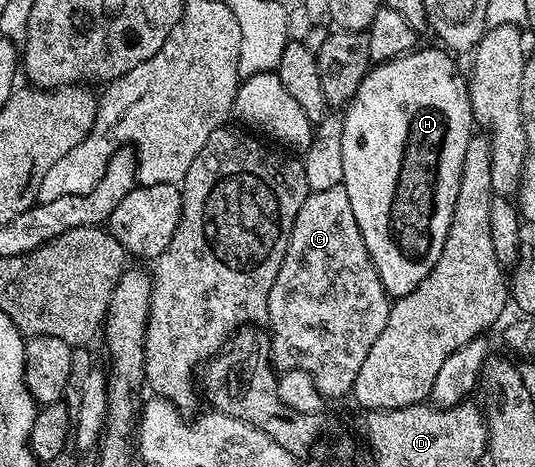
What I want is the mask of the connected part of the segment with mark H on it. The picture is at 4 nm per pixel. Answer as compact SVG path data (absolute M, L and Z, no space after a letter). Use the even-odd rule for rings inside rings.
M415 47L413 52L405 52L395 60L374 64L360 82L356 94L351 98L342 116L344 174L341 185L348 190L348 198L352 201L352 214L356 214L356 226L360 226L360 234L364 238L364 246L368 246L368 254L376 266L376 274L384 286L386 295L391 298L412 294L412 290L416 290L416 286L420 286L420 282L428 278L432 266L436 266L440 250L444 250L444 242L448 238L448 226L452 222L452 210L456 206L456 194L460 190L464 150L468 150L468 142L476 128L474 111L470 105L470 85L467 77L463 73L462 76L458 73L458 68L454 65L455 57L441 47L438 47L439 49L422 47Z

